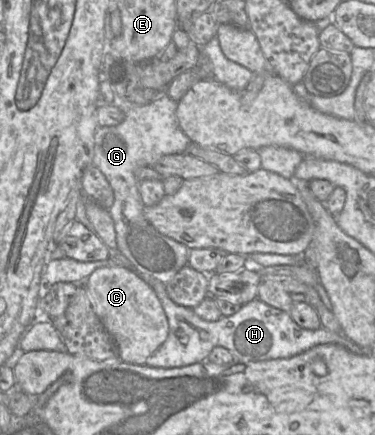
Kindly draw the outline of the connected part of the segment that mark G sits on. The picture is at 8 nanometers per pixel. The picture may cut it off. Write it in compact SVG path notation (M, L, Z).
M166 94L149 104L131 107L124 113L123 121L116 126L98 127L92 160L92 165L104 174L114 193L114 203L108 212L114 222L117 250L138 270L164 284L169 283L187 265L189 248L159 233L146 219L135 171L152 167L165 155L186 153L191 140L179 127L176 109L177 101Z

